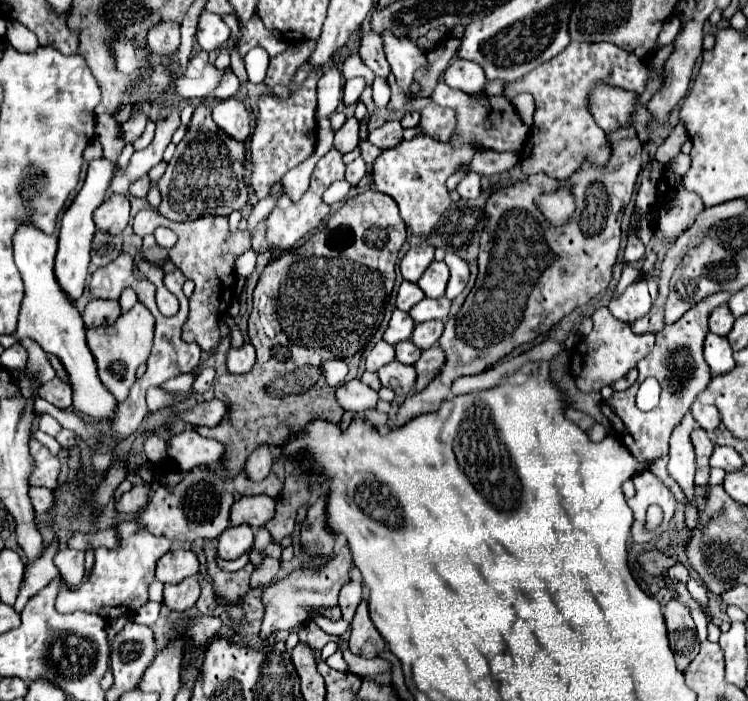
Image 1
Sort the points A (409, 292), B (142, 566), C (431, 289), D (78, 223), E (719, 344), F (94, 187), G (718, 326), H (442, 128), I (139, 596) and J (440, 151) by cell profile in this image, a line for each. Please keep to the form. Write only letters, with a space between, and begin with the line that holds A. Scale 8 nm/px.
A
B I
C
D F
E
G
H
J

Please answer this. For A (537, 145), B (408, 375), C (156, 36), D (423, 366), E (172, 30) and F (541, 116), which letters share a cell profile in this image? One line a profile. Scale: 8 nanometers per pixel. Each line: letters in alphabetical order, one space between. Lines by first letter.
A F
B
C E
D

